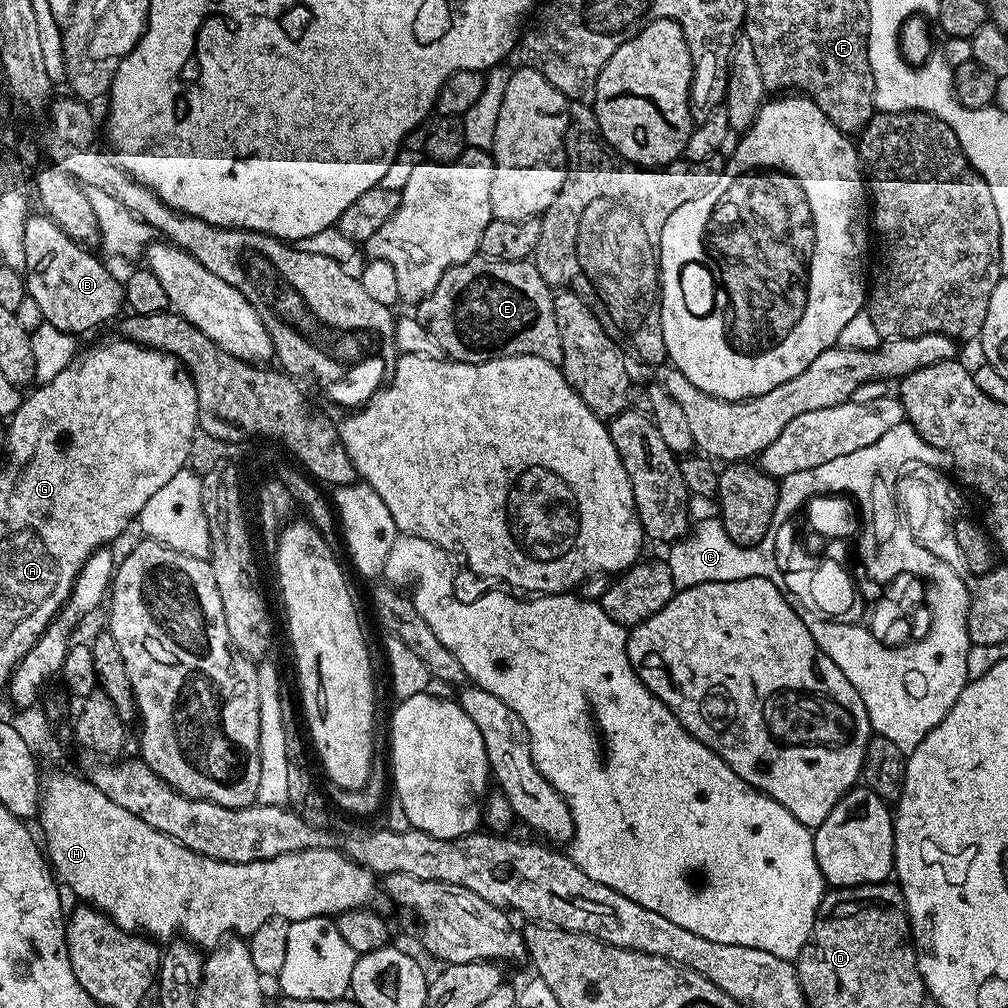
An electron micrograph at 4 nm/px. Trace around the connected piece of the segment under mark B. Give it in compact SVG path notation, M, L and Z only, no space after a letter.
M45 214L29 215L24 235L26 246L26 292L44 315L44 323L58 326L58 330L80 334L84 324L104 324L111 316L119 317L120 308L125 307L124 286L118 279L112 277L112 272L96 256L91 256L89 249L83 244L75 244L66 233L61 230L51 217Z

